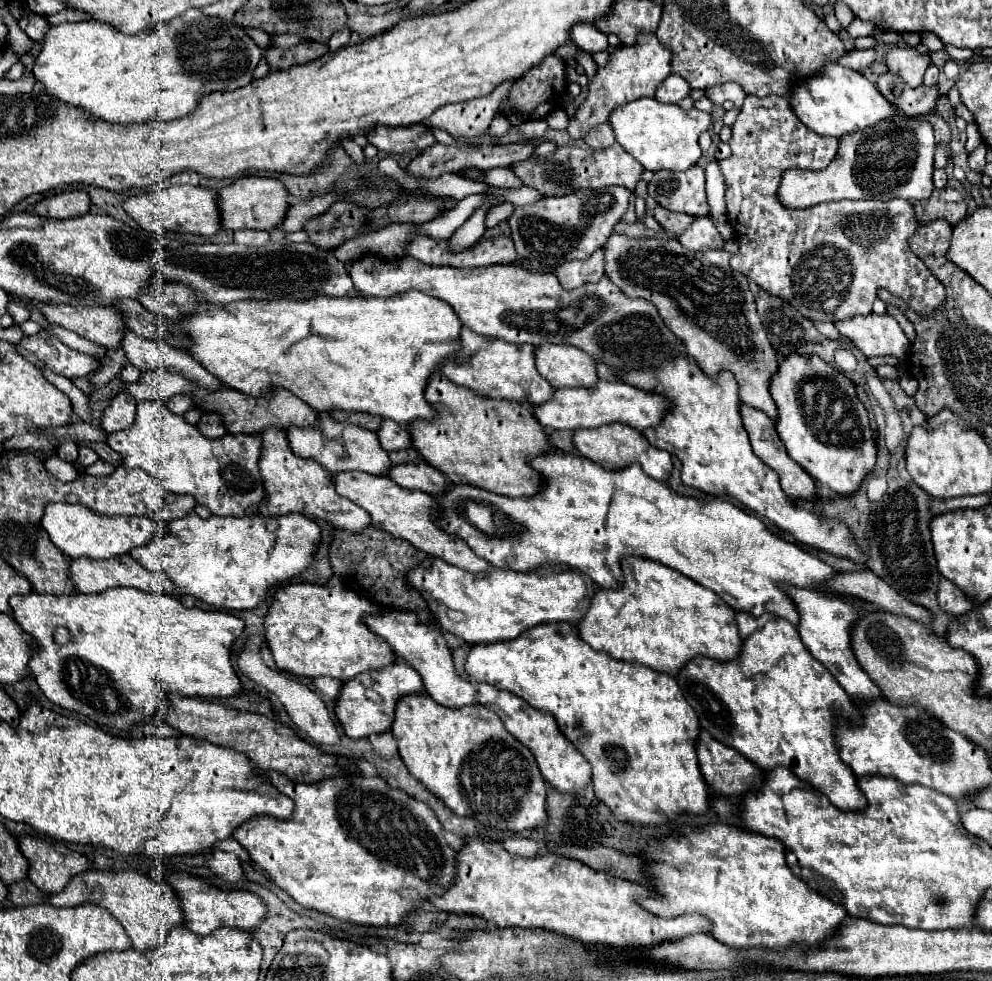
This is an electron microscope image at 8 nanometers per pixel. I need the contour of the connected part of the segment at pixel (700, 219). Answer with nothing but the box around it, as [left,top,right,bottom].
[677,216,723,250]

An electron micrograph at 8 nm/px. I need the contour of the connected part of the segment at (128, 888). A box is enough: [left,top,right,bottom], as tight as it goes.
[47,868,183,950]

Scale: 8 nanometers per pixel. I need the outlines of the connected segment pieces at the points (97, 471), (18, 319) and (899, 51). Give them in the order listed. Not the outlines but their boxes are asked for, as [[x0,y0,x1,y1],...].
[[85,460,115,476],[9,302,31,324],[885,48,931,88]]

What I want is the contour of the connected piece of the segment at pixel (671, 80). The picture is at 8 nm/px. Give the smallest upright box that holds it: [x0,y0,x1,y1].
[655,74,691,104]

